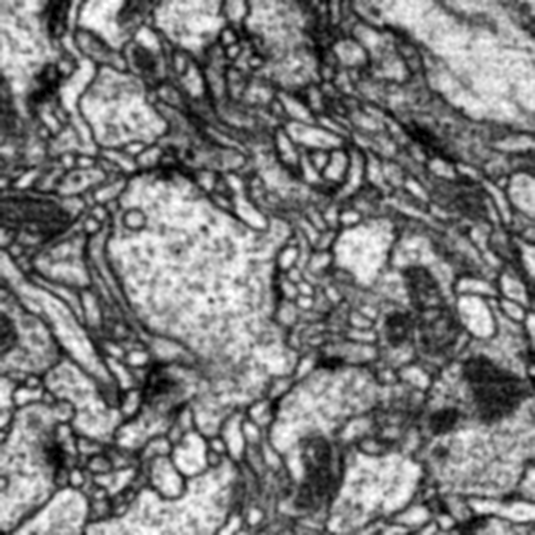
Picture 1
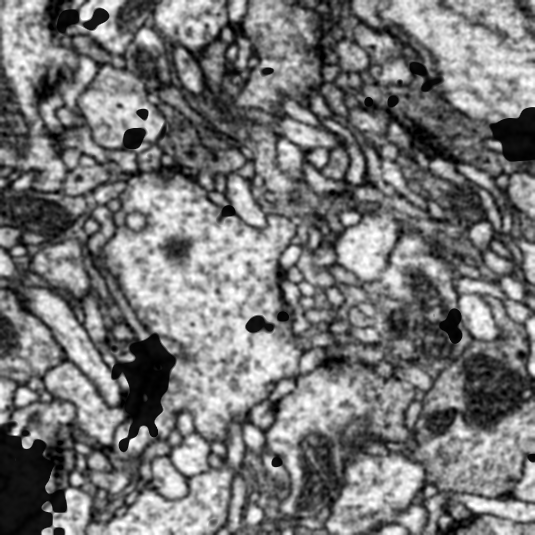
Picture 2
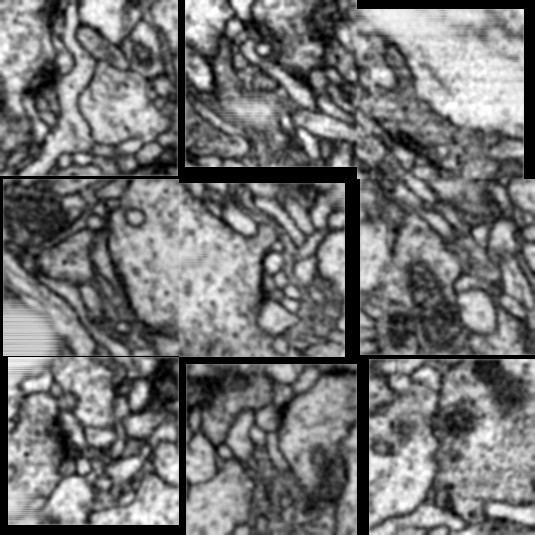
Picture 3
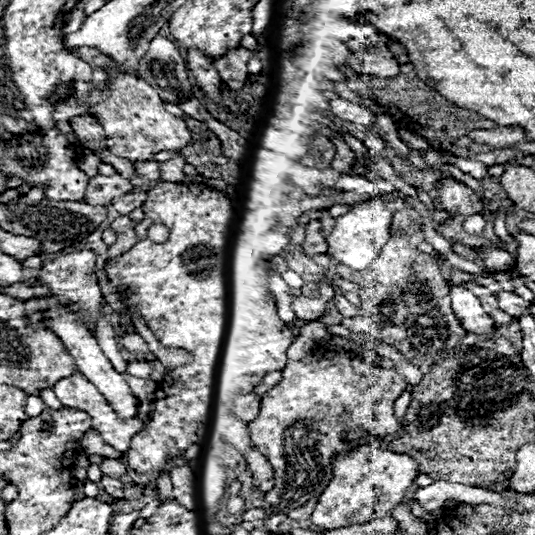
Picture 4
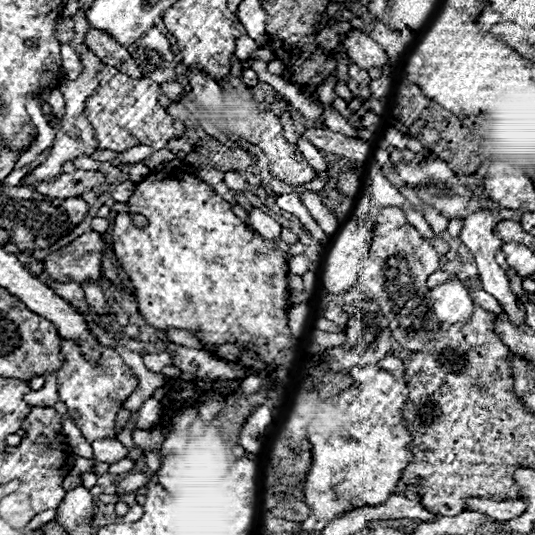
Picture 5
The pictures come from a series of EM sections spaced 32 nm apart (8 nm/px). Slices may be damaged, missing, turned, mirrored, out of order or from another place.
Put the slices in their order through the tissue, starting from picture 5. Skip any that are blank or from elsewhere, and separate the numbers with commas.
5, 3, 1, 2, 4

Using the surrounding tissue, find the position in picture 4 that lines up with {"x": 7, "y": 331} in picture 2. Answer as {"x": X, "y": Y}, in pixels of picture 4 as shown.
{"x": 14, "y": 340}

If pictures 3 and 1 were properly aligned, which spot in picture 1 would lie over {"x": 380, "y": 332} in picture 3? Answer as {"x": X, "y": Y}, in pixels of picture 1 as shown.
{"x": 377, "y": 334}

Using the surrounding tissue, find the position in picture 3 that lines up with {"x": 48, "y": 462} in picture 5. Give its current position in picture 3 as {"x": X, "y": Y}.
{"x": 42, "y": 448}

